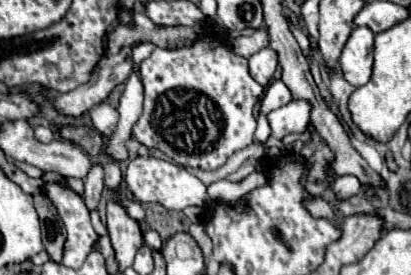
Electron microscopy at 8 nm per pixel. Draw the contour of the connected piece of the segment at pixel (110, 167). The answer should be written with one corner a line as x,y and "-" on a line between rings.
107,159
107,161
103,163
103,169
105,169
105,183
107,183
107,187
119,189
119,183
121,183
121,171
119,171
119,165

